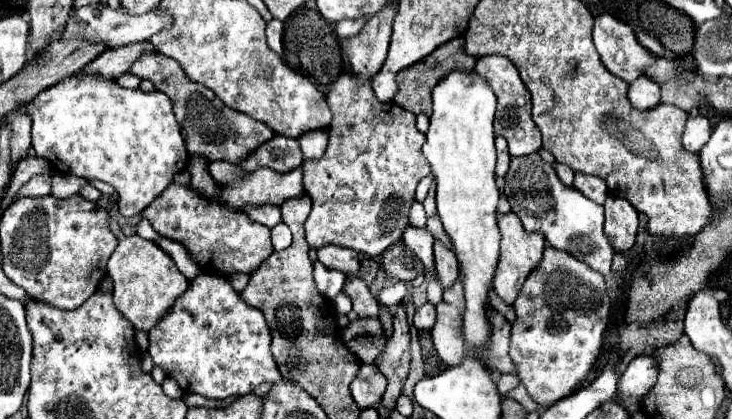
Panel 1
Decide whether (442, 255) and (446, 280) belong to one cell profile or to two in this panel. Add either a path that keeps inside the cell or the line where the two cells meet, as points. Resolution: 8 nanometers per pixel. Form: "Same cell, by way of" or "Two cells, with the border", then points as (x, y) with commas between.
Same cell, by way of (444, 267)

